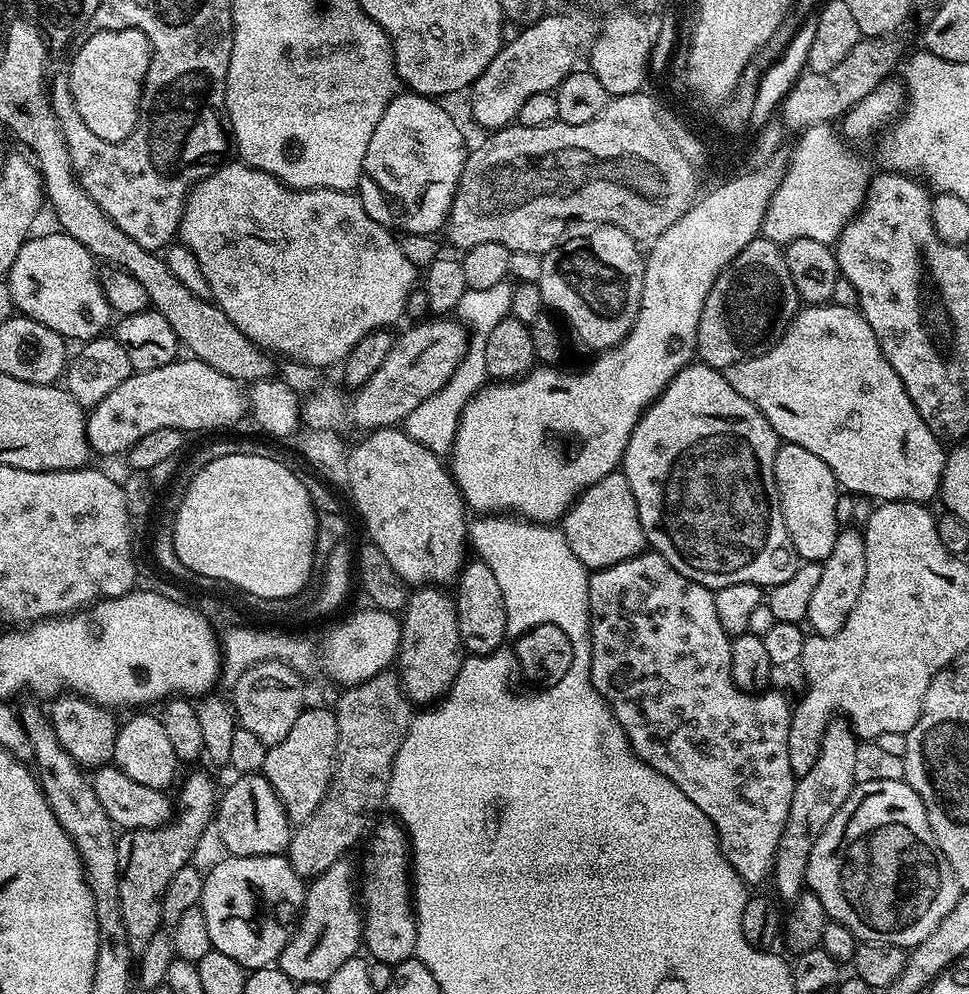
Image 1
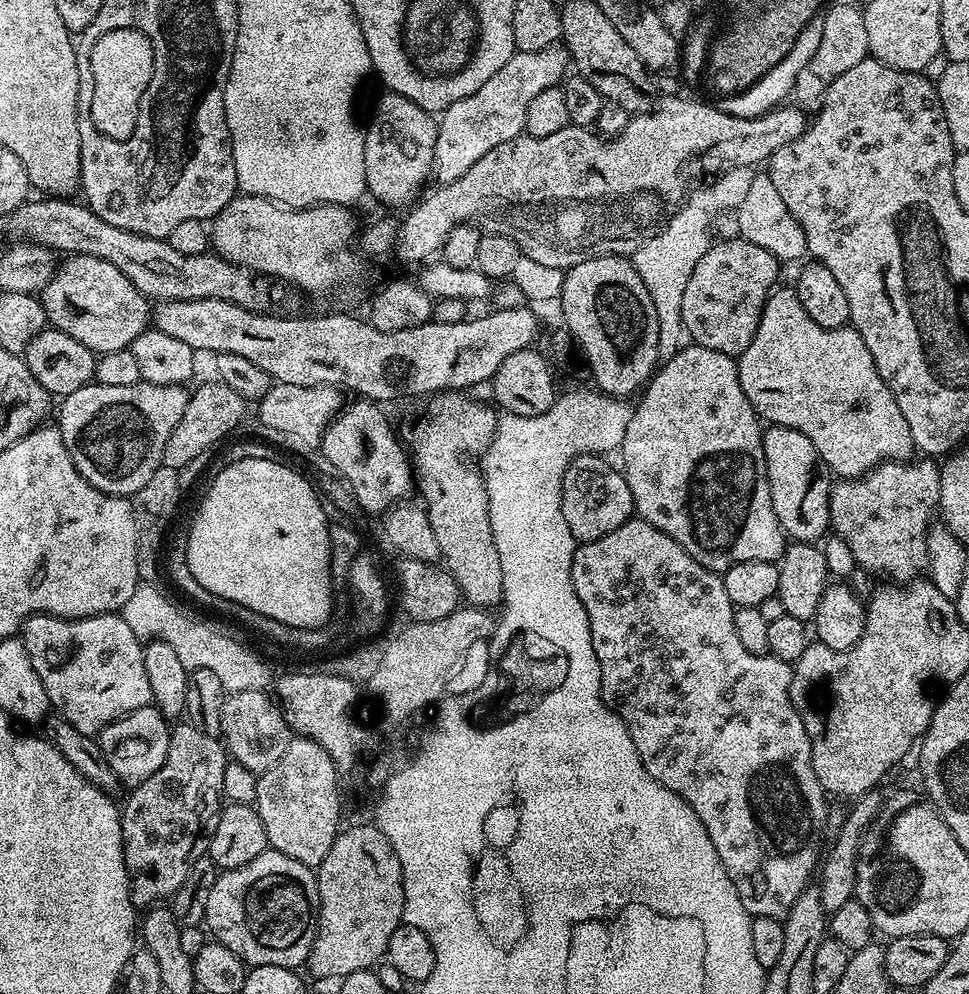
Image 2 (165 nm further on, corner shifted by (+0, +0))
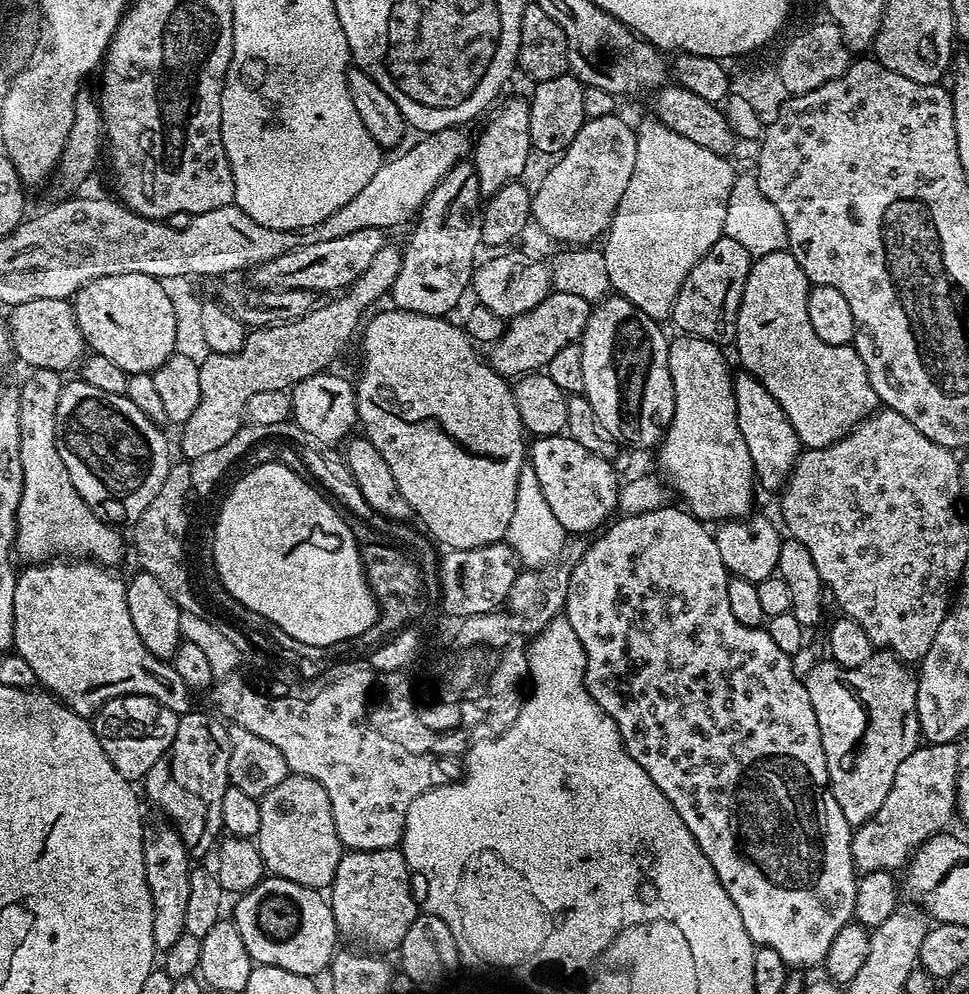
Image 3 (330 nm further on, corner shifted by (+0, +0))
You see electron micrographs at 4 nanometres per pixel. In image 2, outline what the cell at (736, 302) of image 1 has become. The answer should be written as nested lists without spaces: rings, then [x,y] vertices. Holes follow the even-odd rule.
[[[743,238],[735,239],[717,239],[698,258],[698,266],[686,282],[686,294],[682,294],[682,322],[691,343],[738,358],[758,330],[764,304],[777,287],[782,264],[770,250]]]

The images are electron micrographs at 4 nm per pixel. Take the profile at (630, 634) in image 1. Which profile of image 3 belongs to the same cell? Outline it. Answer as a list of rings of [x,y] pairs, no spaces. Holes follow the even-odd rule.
[[[680,506],[655,508],[633,516],[621,515],[619,519],[617,524],[609,523],[595,537],[597,540],[585,547],[580,561],[568,573],[563,615],[570,626],[574,626],[574,634],[578,634],[578,642],[582,642],[582,650],[586,654],[586,690],[590,698],[606,710],[613,728],[618,730],[629,760],[633,760],[636,767],[652,779],[652,784],[658,786],[666,798],[670,798],[670,806],[678,810],[678,818],[682,818],[682,822],[686,822],[686,830],[694,834],[702,854],[706,854],[710,866],[714,866],[718,882],[722,882],[726,894],[730,894],[730,902],[738,906],[742,926],[746,934],[750,934],[752,943],[778,950],[790,966],[798,964],[802,968],[812,968],[815,964],[816,967],[823,965],[830,942],[834,942],[838,930],[842,930],[842,926],[849,924],[854,917],[858,873],[852,857],[854,828],[846,822],[846,814],[842,814],[838,802],[834,802],[834,794],[828,785],[826,754],[822,750],[818,718],[814,718],[814,706],[810,706],[810,694],[798,672],[796,676],[792,669],[793,657],[782,654],[782,650],[774,646],[774,638],[770,638],[767,627],[751,628],[734,618],[730,598],[726,598],[730,573],[722,562],[722,554],[718,554],[716,537],[705,521],[696,519]]]

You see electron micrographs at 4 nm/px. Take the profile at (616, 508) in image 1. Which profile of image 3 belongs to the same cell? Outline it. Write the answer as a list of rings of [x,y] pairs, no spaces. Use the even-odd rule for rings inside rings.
[[[561,434],[533,439],[530,444],[530,466],[534,474],[538,474],[538,486],[542,486],[542,494],[550,511],[558,522],[562,522],[565,533],[595,533],[609,523],[608,515],[617,511],[620,500],[617,469],[609,461],[580,446],[571,436]]]

